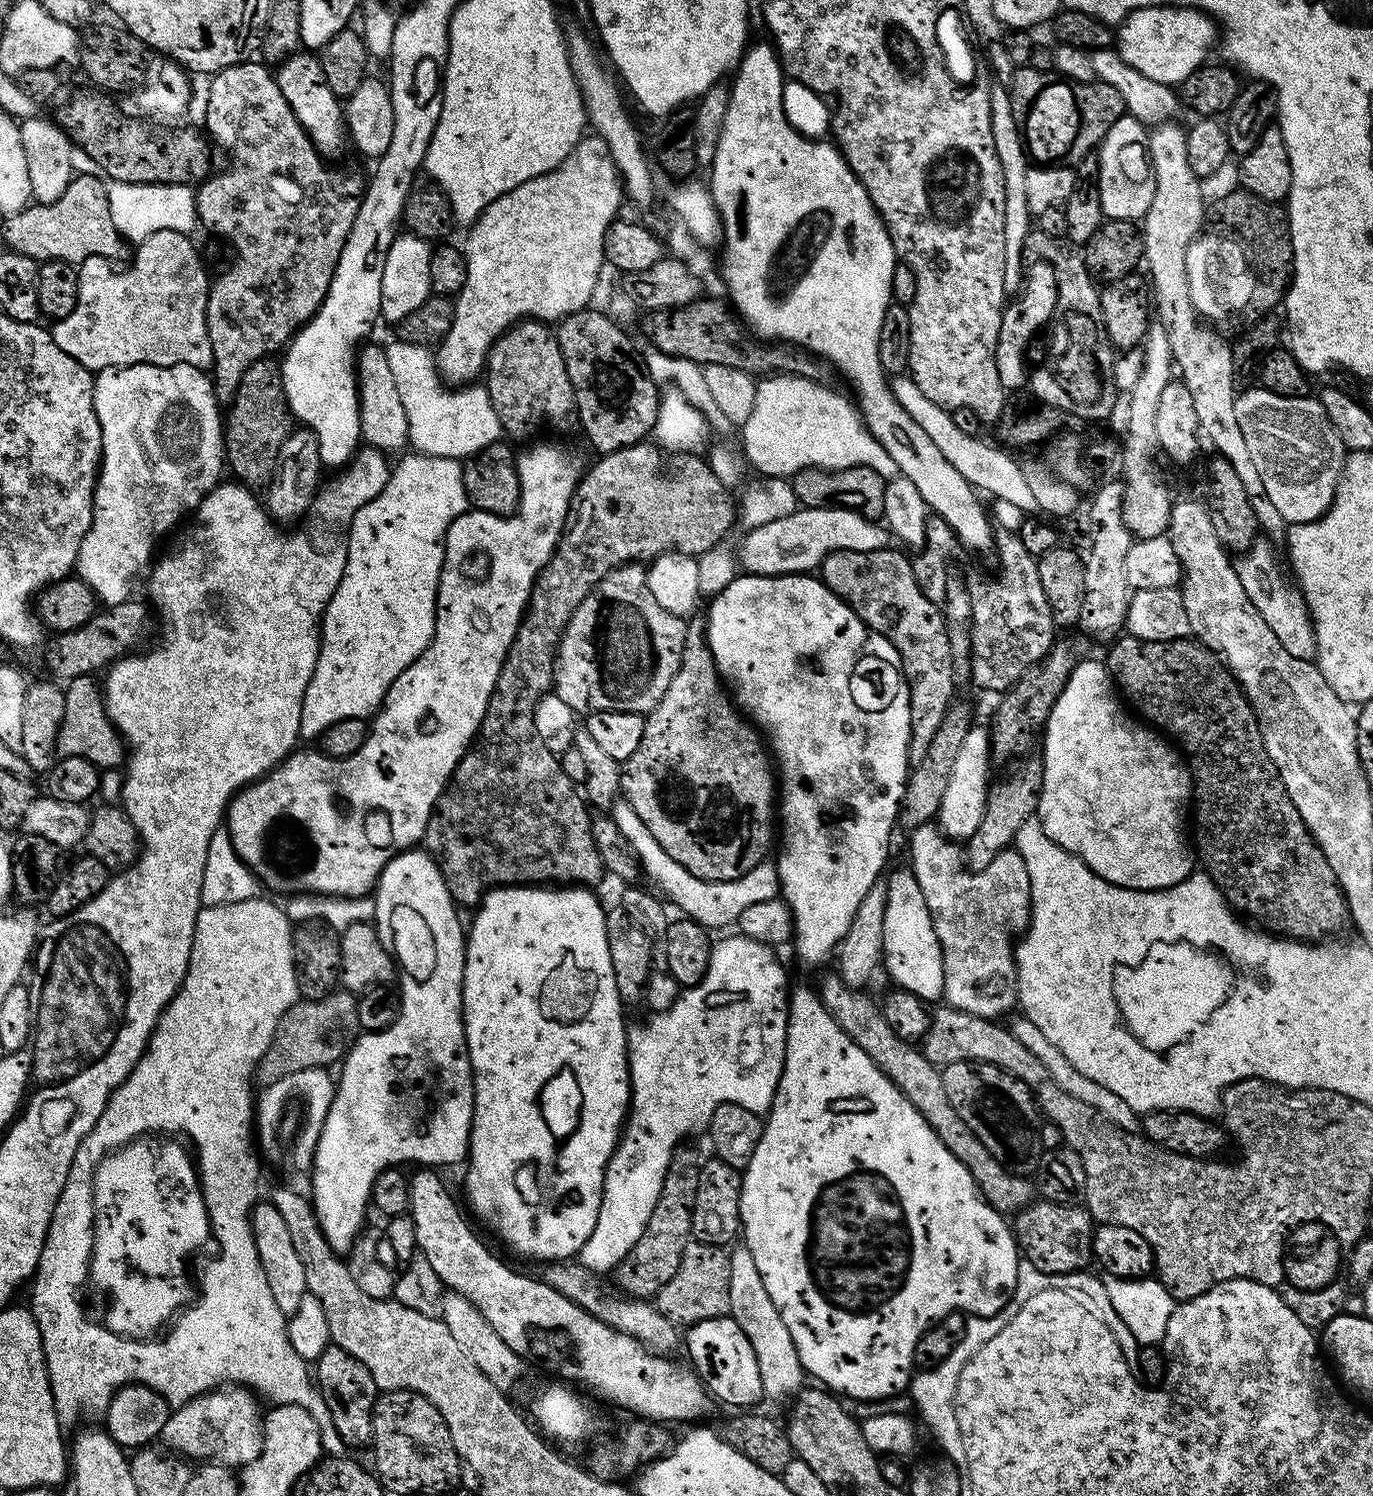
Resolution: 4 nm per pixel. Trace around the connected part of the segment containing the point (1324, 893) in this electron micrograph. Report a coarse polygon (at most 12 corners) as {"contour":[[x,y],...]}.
{"contour":[[1124,634],[1119,695],[1190,761],[1194,852],[1237,913],[1320,942],[1340,883],[1228,665]]}

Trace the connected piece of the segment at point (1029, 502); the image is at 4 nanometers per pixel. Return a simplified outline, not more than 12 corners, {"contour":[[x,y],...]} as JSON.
{"contour":[[911,375],[889,384],[898,404],[979,491],[1037,509],[1023,465],[958,429]]}

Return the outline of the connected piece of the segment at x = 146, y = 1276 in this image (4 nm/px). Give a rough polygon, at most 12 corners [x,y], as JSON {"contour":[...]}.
{"contour":[[169,1138],[106,1157],[90,1280],[102,1320],[155,1337],[210,1240]]}

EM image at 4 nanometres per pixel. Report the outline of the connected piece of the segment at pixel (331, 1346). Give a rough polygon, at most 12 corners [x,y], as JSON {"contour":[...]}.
{"contour":[[329,1342],[314,1383],[349,1449],[371,1445],[374,1374]]}

